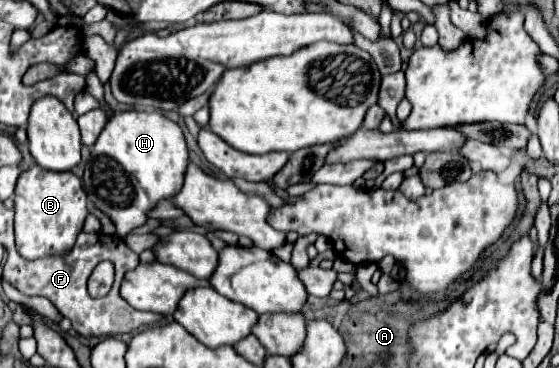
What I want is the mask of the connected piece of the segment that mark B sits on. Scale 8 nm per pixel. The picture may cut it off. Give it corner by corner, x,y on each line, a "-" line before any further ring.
34,165
18,177
16,193
16,249
24,259
40,259
46,255
64,255
72,249
78,233
84,227
84,219
88,215
86,193
82,189
82,181
72,173
56,173
46,171

